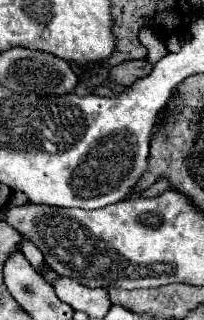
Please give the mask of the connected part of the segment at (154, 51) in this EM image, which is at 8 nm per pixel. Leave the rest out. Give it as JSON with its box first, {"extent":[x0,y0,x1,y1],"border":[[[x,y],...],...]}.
{"extent":[144,35,168,65],"border":[[[150,35],[148,41],[144,41],[144,45],[148,47],[148,57],[146,57],[146,61],[148,61],[150,65],[158,63],[158,61],[168,53],[166,47],[164,47],[164,43],[162,43],[156,35]]]}

